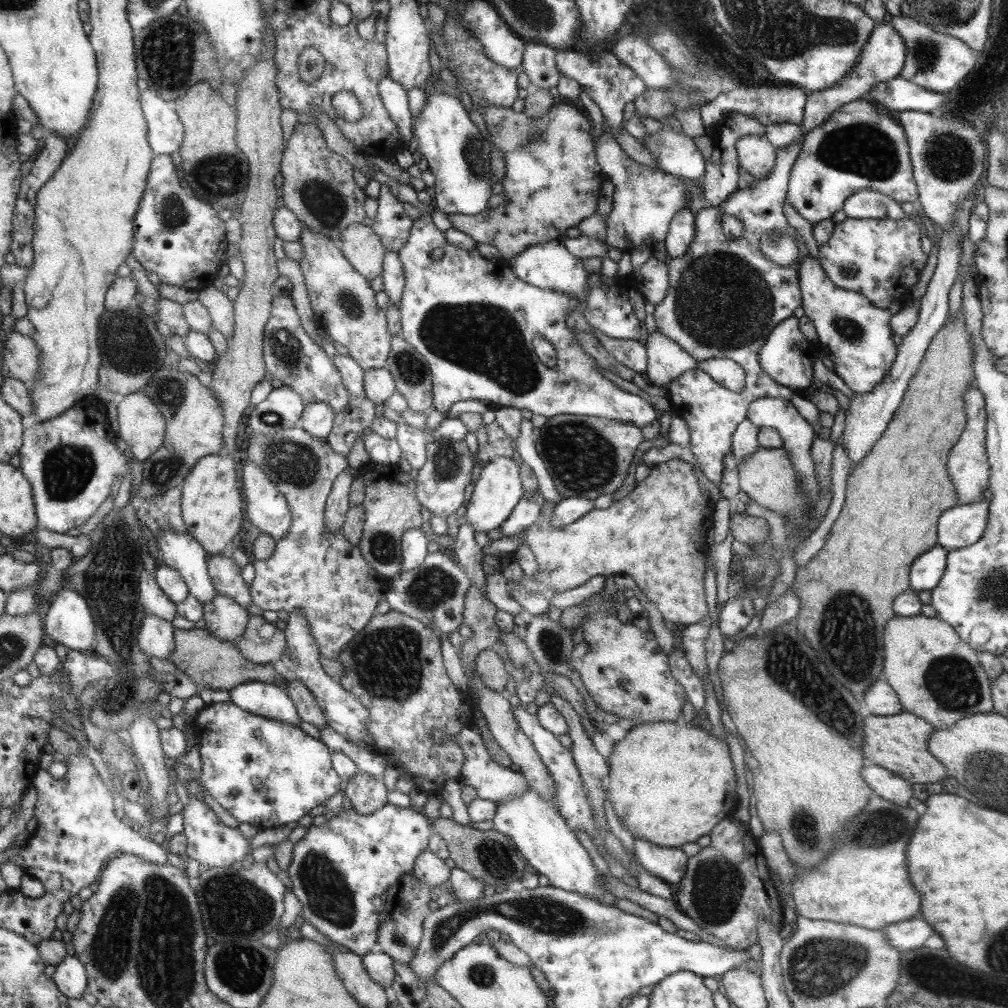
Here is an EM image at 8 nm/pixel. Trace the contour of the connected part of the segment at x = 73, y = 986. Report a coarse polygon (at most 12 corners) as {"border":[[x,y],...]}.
{"border":[[78,954],[58,965],[54,979],[70,998],[89,990],[89,972]]}

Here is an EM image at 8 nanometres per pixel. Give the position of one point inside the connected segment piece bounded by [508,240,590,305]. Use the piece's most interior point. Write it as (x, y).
(550, 265)

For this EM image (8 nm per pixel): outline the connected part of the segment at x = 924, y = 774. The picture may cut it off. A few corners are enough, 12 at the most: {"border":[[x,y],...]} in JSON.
{"border":[[915,713],[868,716],[864,756],[912,784],[940,782],[934,726]]}

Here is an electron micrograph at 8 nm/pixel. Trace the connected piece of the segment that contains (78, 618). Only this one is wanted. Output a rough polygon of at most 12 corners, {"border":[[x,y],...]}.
{"border":[[62,589],[45,632],[94,653],[98,626],[82,593]]}

